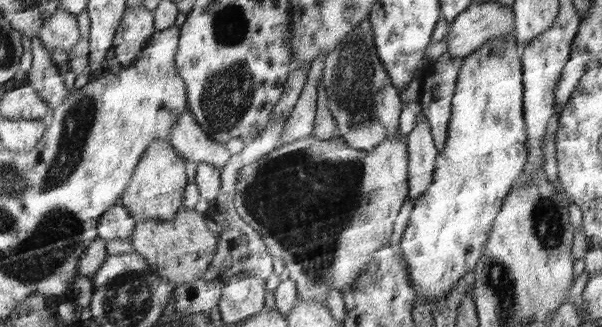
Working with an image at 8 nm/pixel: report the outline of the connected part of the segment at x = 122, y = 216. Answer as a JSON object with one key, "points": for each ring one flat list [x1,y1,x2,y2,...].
{"points":[[117,204,102,215,98,235,107,241,131,240,136,224,131,212,123,204]]}

